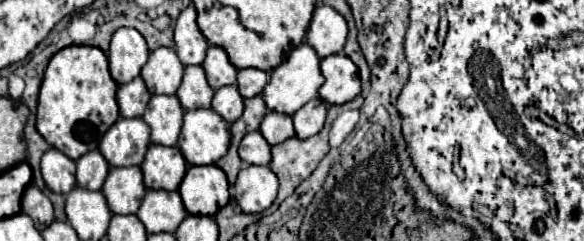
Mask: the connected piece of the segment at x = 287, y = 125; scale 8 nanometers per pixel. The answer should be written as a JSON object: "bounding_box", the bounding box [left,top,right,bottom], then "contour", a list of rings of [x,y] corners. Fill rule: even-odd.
{"bounding_box":[260,111,294,145],"contour":[[[268,111],[260,123],[262,137],[268,141],[268,145],[280,145],[284,143],[288,137],[294,135],[294,125],[292,125],[292,117],[284,115],[284,113],[274,113]]]}

